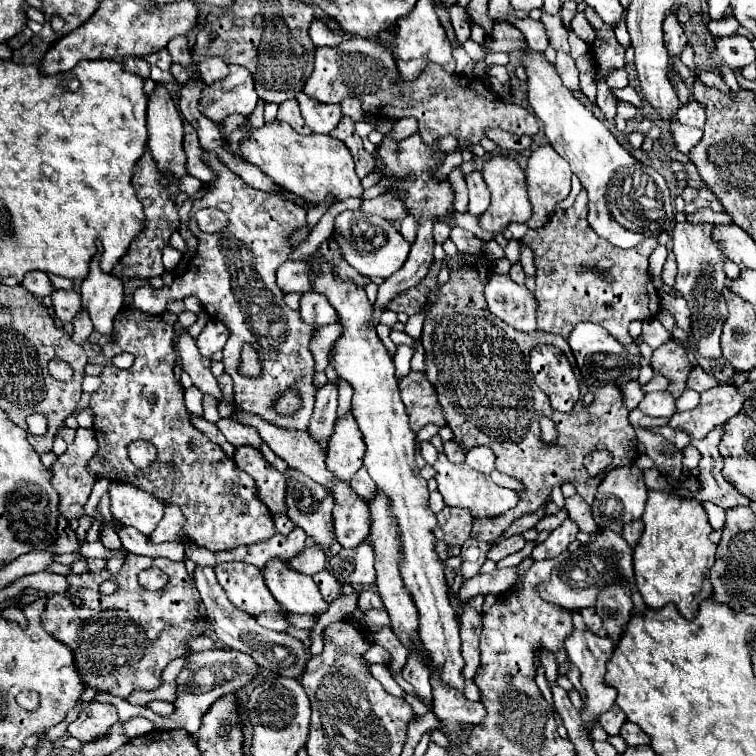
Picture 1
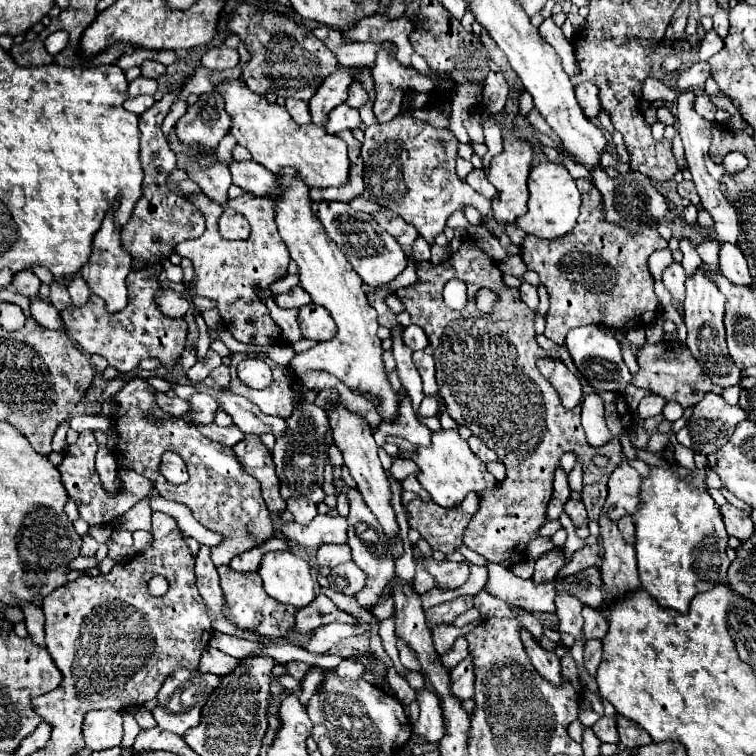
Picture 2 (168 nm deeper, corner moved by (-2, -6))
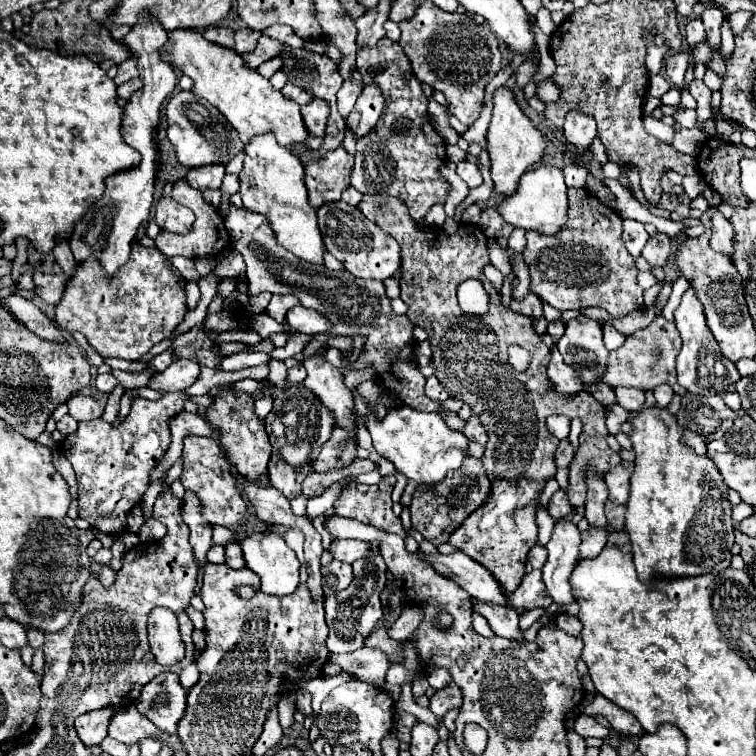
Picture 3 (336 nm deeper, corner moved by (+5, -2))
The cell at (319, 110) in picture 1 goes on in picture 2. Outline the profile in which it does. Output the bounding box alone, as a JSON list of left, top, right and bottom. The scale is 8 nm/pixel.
[325,103,361,135]

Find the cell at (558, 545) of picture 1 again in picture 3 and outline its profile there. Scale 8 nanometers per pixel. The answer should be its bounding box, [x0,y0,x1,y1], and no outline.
[508,569,552,613]

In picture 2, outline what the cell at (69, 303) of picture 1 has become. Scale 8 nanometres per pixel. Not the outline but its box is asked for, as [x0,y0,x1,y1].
[49,281,71,311]

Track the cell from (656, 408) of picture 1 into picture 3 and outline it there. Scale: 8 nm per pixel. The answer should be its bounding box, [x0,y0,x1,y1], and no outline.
[616,387,646,411]

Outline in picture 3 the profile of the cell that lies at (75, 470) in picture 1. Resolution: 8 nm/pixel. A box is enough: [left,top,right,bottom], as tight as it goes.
[62,391,190,533]

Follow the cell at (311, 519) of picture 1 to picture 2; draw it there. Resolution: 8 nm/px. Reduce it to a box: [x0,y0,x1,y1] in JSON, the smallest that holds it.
[273,401,329,525]

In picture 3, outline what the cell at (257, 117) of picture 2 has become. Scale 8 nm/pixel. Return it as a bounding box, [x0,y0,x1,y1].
[164,31,310,157]

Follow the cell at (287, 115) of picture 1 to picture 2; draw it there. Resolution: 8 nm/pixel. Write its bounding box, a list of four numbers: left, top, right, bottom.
[285,97,311,125]

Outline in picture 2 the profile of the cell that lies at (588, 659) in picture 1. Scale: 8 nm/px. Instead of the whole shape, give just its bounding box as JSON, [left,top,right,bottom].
[555,593,585,641]

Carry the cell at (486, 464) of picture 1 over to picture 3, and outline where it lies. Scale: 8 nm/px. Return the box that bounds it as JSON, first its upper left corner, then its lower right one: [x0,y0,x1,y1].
[462,415,486,445]

